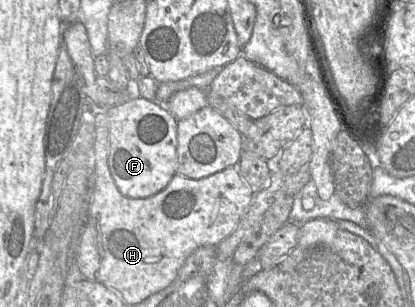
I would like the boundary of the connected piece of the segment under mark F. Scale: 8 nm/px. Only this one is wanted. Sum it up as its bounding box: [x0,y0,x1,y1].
[84,96,177,198]

